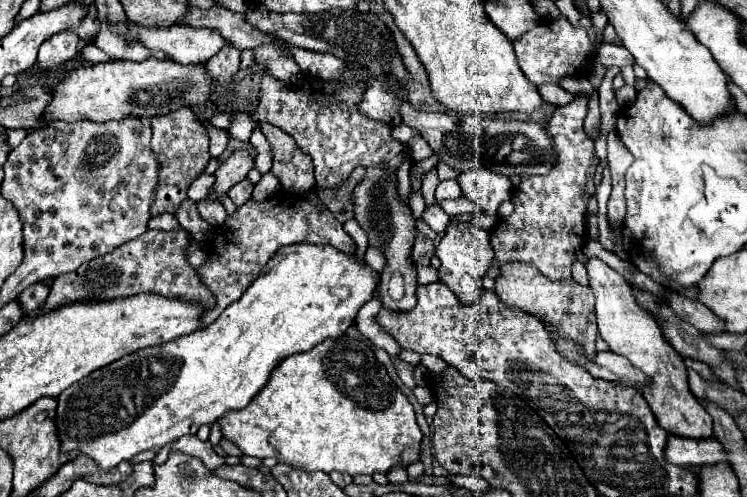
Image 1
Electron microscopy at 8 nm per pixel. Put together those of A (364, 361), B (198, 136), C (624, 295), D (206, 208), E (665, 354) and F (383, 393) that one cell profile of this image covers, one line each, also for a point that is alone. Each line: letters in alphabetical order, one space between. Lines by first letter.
A F
B
C E
D

